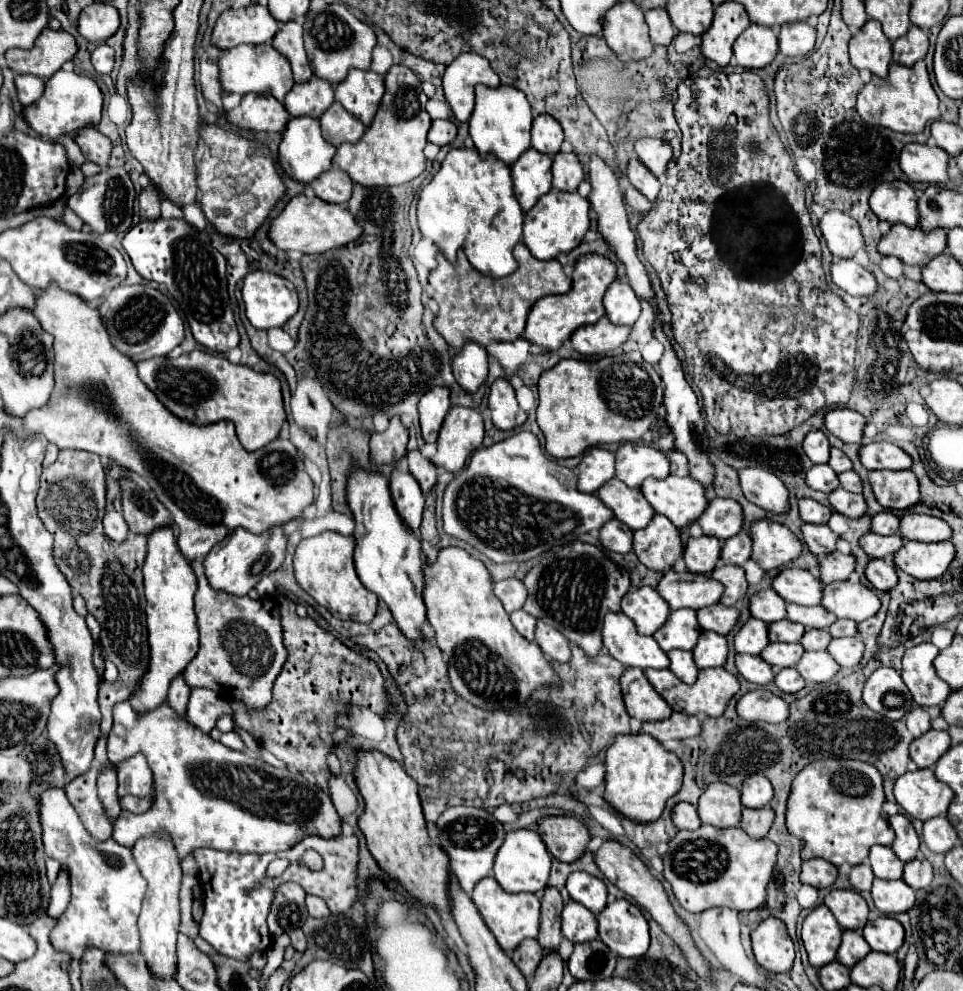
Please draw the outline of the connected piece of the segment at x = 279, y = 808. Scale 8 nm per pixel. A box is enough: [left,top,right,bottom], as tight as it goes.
[107,702,341,862]

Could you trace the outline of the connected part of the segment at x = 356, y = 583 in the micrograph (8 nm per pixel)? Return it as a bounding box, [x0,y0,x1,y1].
[295,532,377,622]

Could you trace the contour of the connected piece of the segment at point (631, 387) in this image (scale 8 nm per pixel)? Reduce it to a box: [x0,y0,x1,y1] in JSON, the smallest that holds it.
[537,352,663,458]

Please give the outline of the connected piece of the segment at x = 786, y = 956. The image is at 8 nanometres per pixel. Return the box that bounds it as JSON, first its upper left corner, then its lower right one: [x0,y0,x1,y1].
[751,918,795,972]

